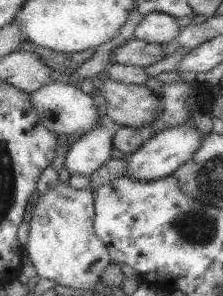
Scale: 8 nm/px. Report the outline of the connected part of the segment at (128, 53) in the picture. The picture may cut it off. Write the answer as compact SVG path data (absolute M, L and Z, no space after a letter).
M132 37L124 45L114 49L111 60L130 66L147 67L164 58L164 45L144 42Z

